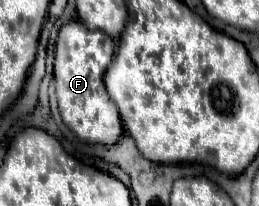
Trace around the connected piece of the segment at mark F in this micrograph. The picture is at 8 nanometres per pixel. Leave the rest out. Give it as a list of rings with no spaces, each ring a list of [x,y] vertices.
[[[70,20],[58,32],[54,82],[58,108],[64,124],[86,144],[114,144],[122,134],[122,120],[116,104],[104,88],[104,72],[114,56],[114,40],[100,30],[88,30],[82,20]]]

